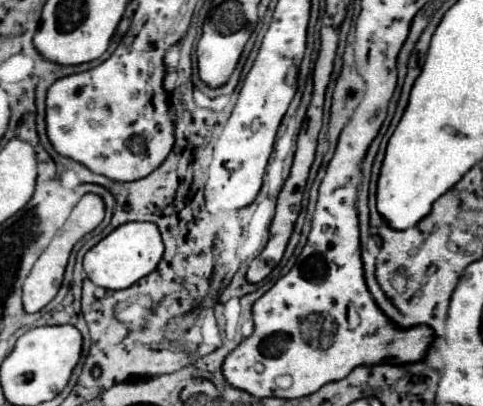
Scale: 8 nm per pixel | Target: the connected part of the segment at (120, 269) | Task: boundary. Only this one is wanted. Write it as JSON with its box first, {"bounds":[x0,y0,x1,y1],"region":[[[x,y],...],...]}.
{"bounds":[84,221,164,289],"region":[[[132,221],[116,227],[110,235],[106,235],[84,255],[84,271],[88,279],[98,287],[126,289],[134,285],[138,279],[142,279],[144,275],[152,273],[160,263],[162,253],[164,253],[164,245],[158,227],[154,223]]]}

